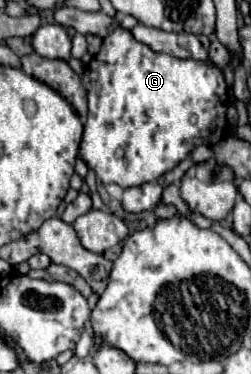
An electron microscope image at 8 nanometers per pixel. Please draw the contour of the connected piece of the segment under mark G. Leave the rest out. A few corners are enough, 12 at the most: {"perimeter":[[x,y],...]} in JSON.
{"perimeter":[[124,28],[82,76],[82,160],[142,186],[226,126],[212,62]]}

